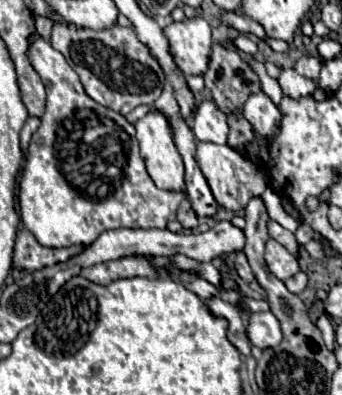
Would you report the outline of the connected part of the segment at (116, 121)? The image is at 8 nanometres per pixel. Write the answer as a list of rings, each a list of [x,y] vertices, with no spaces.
[[[34,35],[28,45],[28,59],[46,87],[46,111],[42,115],[42,125],[36,131],[42,145],[38,147],[34,141],[30,143],[18,183],[20,219],[36,241],[44,247],[90,245],[102,231],[108,229],[164,229],[168,221],[174,221],[184,193],[162,191],[152,183],[138,153],[134,125],[130,125],[120,113],[92,101],[84,93],[78,75],[66,63],[64,55],[58,53],[46,39]]]

